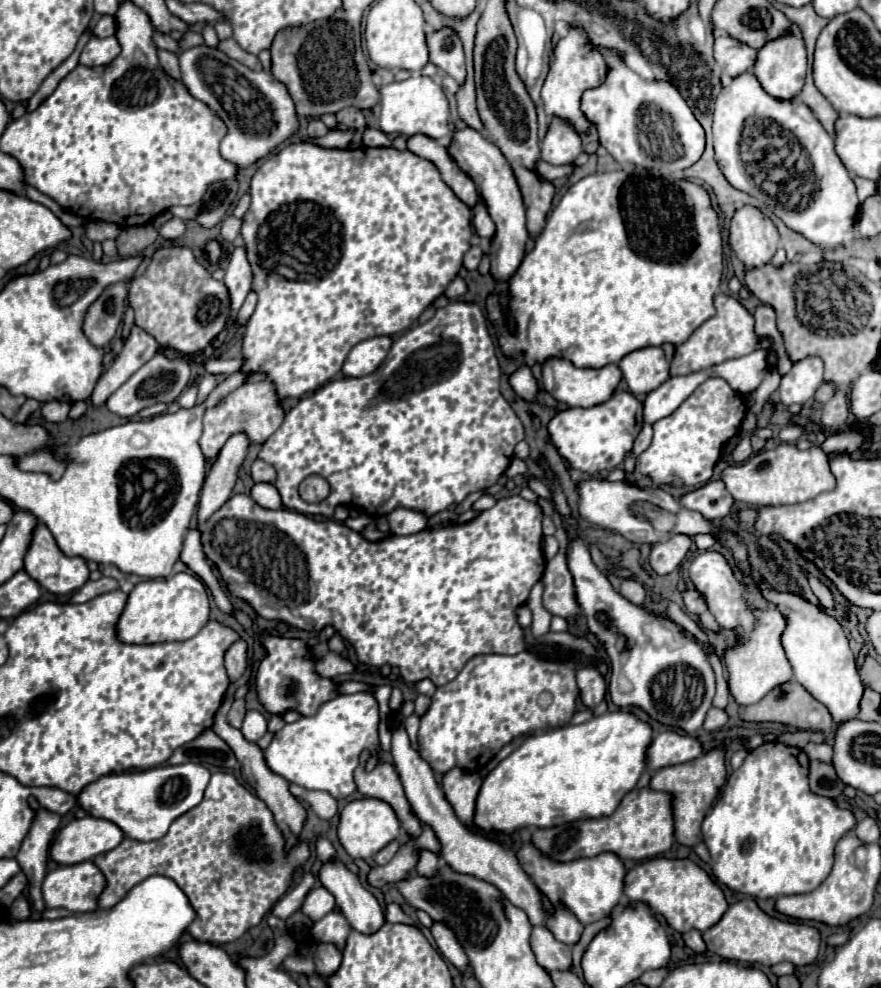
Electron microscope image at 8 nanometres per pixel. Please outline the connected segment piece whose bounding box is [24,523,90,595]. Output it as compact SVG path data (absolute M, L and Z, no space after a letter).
M40 523L34 531L30 549L24 559L24 569L26 569L26 573L30 573L30 577L34 577L34 581L38 581L42 587L46 587L54 595L66 595L66 593L78 591L88 581L88 575L90 575L88 565L82 557L68 557L60 551L50 529L44 523Z

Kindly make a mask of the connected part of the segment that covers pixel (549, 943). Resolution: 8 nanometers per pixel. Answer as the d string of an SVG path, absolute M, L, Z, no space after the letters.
M534 927L530 945L534 949L536 961L546 971L568 971L572 967L570 947L562 945L554 939L554 935L546 927Z

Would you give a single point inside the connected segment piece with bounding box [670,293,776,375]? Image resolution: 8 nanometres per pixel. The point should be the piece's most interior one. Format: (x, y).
(729, 334)

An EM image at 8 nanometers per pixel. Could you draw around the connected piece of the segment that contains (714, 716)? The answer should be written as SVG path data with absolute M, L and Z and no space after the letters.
M712 707L706 715L706 721L704 721L704 729L706 731L716 731L716 729L722 729L724 725L728 723L728 713L724 709L718 709L718 707Z

